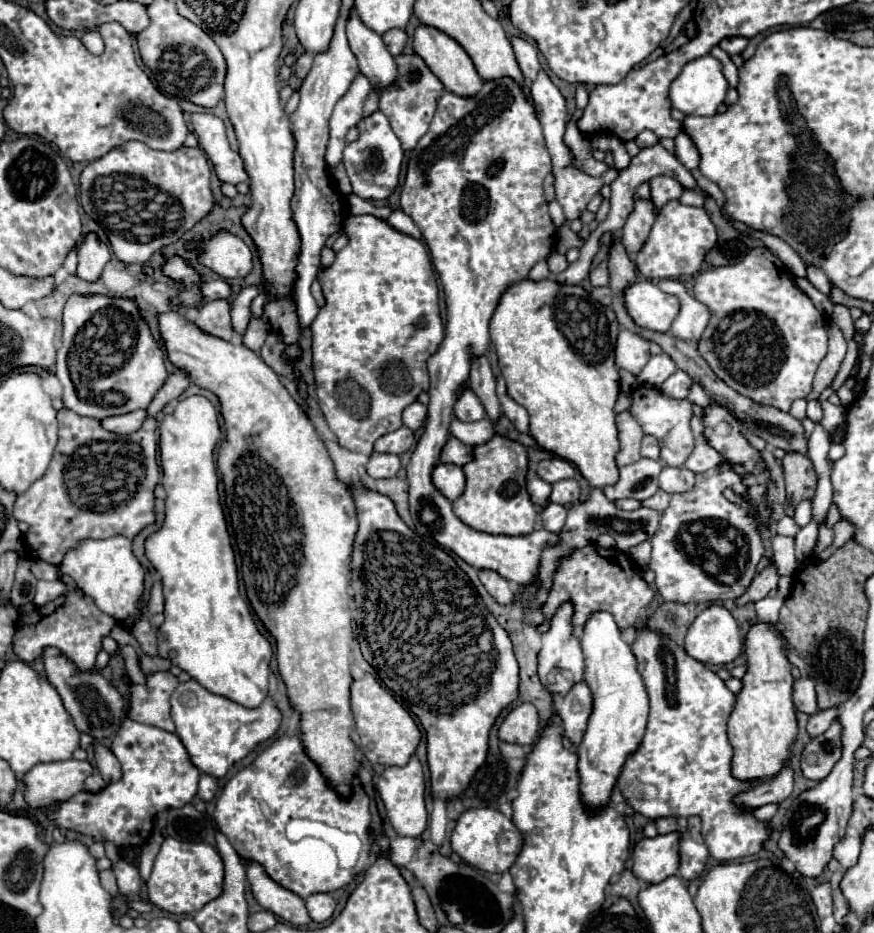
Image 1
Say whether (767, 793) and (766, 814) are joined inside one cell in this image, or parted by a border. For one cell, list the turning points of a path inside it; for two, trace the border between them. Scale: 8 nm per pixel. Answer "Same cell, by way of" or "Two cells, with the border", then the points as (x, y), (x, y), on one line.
Two cells, with the border (749, 807), (758, 808), (762, 807), (763, 805), (768, 805), (771, 803), (779, 804)

